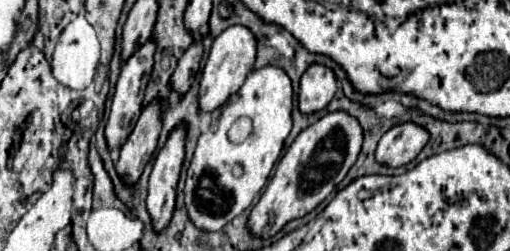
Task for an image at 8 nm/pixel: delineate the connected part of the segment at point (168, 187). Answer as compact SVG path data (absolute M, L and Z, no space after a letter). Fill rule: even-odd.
M185 125L177 127L171 133L165 147L159 151L153 163L153 171L149 175L147 211L151 215L151 225L155 233L163 231L173 217L175 189L183 157L185 157Z

